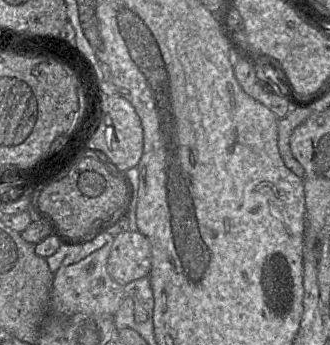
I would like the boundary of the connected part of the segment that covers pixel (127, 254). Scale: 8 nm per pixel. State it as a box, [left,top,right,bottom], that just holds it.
[107,231,151,285]

